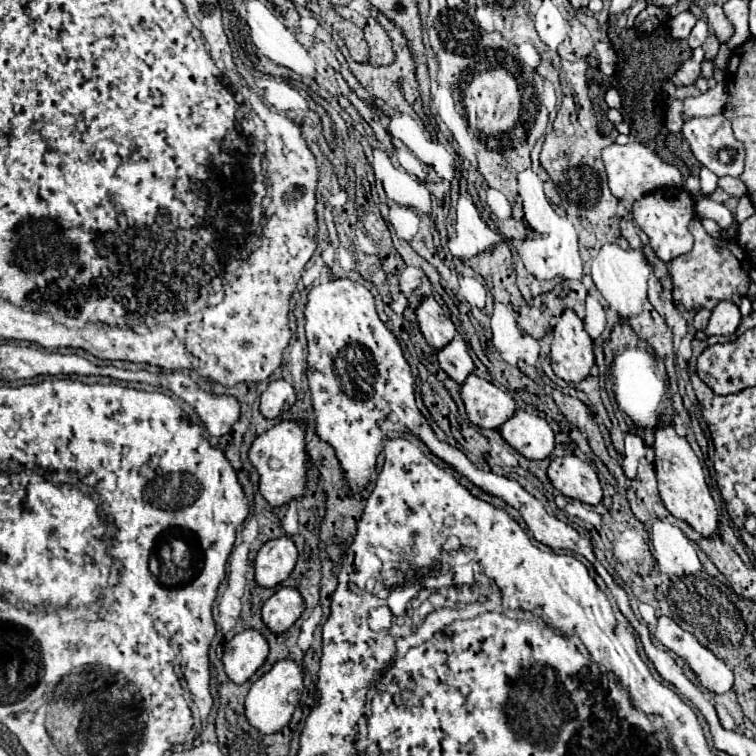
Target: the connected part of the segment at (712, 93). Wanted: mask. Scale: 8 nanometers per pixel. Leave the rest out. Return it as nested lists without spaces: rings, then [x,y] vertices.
[[[716,85],[706,95],[700,95],[696,99],[694,97],[684,99],[684,115],[686,115],[686,119],[716,115],[722,111],[724,103],[726,103],[726,91],[722,85]]]

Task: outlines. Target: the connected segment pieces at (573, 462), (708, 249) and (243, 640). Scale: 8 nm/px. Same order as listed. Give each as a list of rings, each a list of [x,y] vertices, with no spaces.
[[[576,455],[556,457],[548,467],[548,477],[552,485],[566,497],[578,499],[588,505],[602,503],[602,485],[594,467]]]
[[[694,217],[690,221],[690,233],[694,235],[694,249],[686,255],[680,255],[668,263],[668,271],[674,283],[674,303],[684,309],[714,309],[718,301],[726,299],[736,305],[746,297],[750,285],[750,259],[746,251],[732,239],[714,239],[710,237],[700,219]]]
[[[246,629],[224,647],[224,671],[234,683],[248,681],[268,657],[268,641],[258,629]]]

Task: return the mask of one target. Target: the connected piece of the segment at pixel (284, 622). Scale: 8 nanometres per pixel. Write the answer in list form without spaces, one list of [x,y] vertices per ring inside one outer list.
[[[282,587],[264,603],[262,619],[274,633],[282,633],[296,623],[302,611],[304,599],[300,591],[294,587]]]

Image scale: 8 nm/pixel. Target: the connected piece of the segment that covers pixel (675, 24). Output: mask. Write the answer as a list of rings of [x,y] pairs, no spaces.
[[[682,11],[670,19],[670,35],[674,35],[674,39],[686,39],[694,25],[696,17],[690,11]]]

